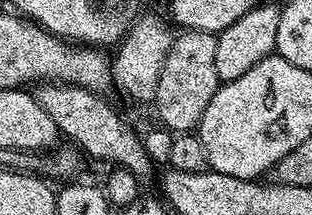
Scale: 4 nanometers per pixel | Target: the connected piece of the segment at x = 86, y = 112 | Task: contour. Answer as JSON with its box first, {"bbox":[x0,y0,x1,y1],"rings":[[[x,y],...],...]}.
{"bbox":[33,83,153,179],"rings":[[[43,83],[34,90],[33,96],[41,108],[47,112],[49,119],[57,123],[60,134],[68,137],[72,146],[78,147],[84,154],[96,157],[99,161],[112,161],[112,166],[128,169],[134,177],[146,179],[153,172],[149,155],[145,155],[142,136],[134,133],[123,122],[123,117],[110,105],[106,96],[90,93],[76,85],[52,85]]]}

